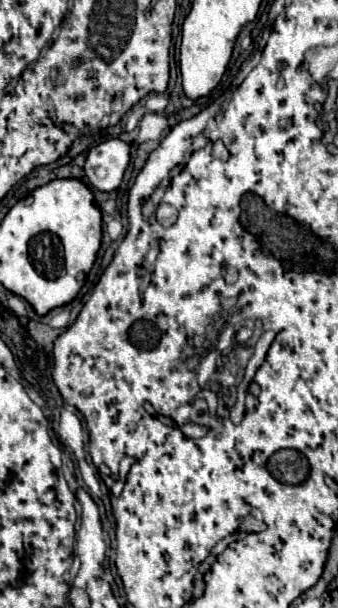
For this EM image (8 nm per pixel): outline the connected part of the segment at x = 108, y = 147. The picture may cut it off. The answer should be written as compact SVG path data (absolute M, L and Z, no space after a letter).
M107 140L89 150L85 176L97 190L111 192L121 184L129 160L129 146L123 140Z

